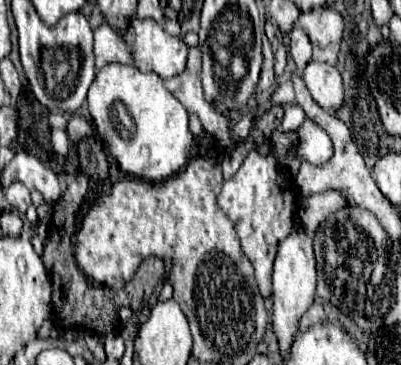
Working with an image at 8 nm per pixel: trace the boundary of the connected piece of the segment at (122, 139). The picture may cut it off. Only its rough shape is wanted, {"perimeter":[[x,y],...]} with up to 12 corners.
{"perimeter":[[107,64],[87,100],[123,172],[185,168],[189,114],[157,74]]}

